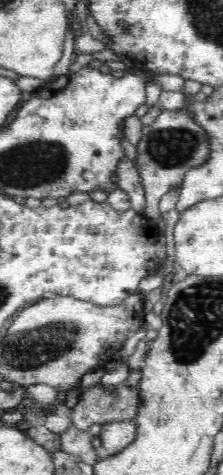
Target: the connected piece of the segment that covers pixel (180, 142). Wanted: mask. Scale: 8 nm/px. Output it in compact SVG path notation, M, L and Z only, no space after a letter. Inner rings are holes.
M163 110L150 124L140 128L140 138L134 144L134 168L138 184L144 192L144 215L151 219L160 216L159 198L170 185L180 184L187 168L201 163L206 149L205 134L187 116L179 112Z

